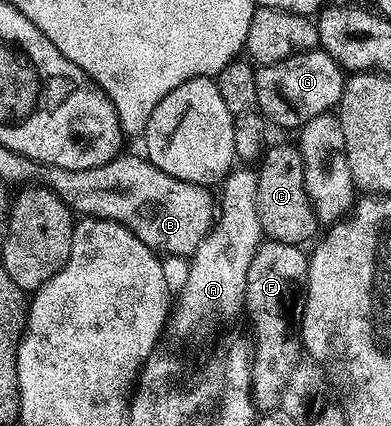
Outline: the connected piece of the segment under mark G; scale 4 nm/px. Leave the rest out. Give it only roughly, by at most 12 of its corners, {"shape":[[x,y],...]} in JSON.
{"shape":[[323,50],[255,69],[265,121],[299,130],[339,105],[345,69]]}

